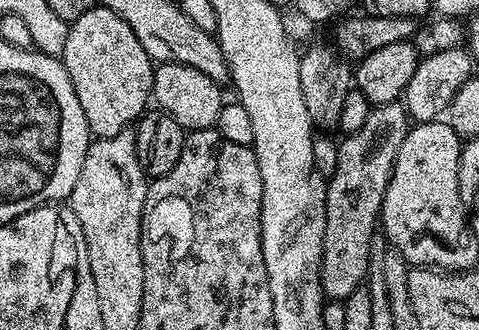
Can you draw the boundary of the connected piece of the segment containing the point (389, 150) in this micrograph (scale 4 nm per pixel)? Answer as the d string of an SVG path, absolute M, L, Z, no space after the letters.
M396 101L393 103L381 103L370 108L365 121L355 131L350 132L346 136L347 139L344 143L338 144L339 152L337 153L337 169L326 180L327 185L327 200L325 201L325 237L323 238L323 260L321 261L321 269L319 270L319 279L323 282L323 293L328 300L331 301L346 301L353 292L360 290L361 284L359 283L368 278L369 268L371 263L371 238L377 235L377 220L379 217L379 211L383 207L383 198L385 197L385 189L389 185L391 180L391 170L395 164L395 158L397 153L401 149L401 145L405 141L407 132L409 130L409 116L402 104L402 102Z

